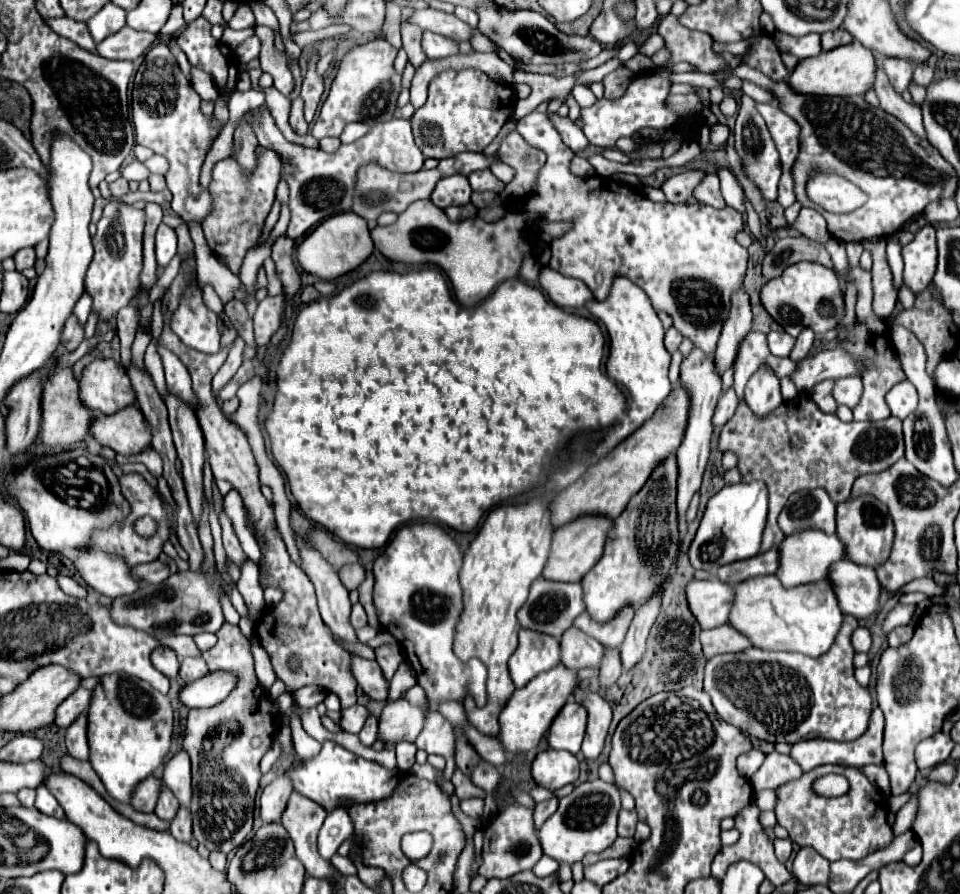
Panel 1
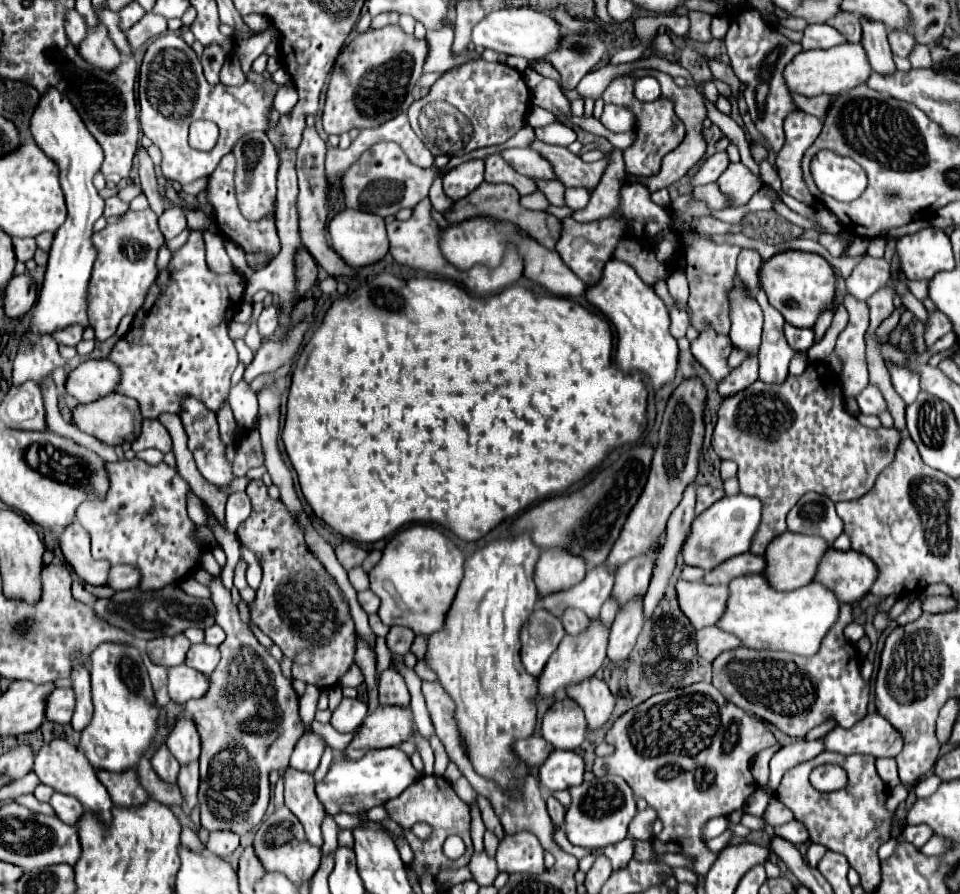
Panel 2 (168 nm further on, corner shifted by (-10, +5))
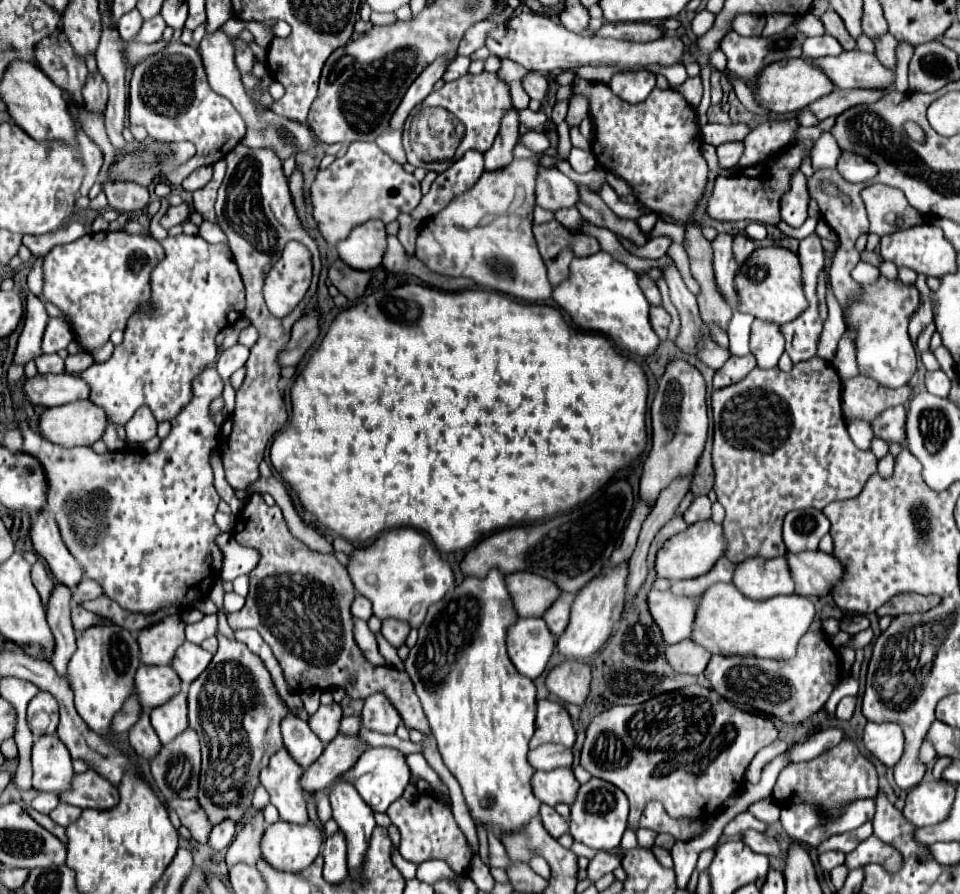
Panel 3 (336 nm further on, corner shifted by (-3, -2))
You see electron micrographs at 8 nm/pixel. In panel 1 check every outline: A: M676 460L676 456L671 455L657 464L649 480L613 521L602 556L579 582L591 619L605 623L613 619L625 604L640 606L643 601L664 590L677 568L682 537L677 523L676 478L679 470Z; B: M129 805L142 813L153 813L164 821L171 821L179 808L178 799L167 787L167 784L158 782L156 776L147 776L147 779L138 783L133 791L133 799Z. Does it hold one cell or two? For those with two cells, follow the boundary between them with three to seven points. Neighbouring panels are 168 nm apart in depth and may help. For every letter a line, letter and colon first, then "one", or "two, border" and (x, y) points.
A: one
B: two, border (162, 782), (157, 797), (153, 812)

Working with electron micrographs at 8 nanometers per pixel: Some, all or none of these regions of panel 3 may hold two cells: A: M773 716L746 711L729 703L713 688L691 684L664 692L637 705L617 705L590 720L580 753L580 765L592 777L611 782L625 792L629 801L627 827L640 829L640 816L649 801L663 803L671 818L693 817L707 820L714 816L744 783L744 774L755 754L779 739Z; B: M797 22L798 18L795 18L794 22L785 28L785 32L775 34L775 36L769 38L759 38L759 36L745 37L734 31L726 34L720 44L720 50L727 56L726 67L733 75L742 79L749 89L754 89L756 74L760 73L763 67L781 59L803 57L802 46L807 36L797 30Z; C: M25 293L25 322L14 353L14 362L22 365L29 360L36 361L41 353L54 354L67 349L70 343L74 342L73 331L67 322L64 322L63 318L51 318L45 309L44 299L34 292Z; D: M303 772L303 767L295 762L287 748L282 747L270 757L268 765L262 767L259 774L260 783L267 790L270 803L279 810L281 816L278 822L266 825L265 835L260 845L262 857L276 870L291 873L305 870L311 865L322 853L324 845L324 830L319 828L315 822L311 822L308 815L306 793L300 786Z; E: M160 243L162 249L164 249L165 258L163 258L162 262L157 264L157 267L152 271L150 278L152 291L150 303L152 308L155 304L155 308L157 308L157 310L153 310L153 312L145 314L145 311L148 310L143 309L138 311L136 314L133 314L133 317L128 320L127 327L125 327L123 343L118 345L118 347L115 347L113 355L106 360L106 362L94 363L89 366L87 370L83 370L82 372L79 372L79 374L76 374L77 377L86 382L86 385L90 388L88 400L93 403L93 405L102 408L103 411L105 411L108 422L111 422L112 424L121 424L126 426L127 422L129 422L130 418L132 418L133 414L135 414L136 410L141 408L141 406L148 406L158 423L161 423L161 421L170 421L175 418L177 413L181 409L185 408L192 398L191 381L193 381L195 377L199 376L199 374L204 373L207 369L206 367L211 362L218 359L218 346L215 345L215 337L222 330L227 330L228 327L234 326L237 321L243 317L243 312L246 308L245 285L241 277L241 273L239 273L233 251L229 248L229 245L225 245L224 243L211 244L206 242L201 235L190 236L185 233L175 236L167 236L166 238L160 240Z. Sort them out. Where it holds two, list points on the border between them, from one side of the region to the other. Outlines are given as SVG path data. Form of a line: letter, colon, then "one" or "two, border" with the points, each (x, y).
A: one
B: one
C: two, border (49, 316), (40, 344), (42, 352)
D: two, border (280, 819), (292, 823), (301, 823), (307, 819), (309, 820)
E: one

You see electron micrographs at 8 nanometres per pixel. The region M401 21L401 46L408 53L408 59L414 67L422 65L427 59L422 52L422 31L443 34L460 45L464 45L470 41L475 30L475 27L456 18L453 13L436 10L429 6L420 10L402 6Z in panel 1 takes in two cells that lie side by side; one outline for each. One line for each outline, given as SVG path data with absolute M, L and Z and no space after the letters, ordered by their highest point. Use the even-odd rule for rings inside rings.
M410 6L401 7L401 42L403 49L408 53L408 59L414 67L422 65L427 56L422 52L422 31L417 24L411 23L411 15L415 8Z
M429 6L425 9L415 9L415 12L411 15L411 23L417 24L423 31L449 36L451 40L455 40L460 45L470 41L475 30L475 27L456 18L453 13L436 10Z

